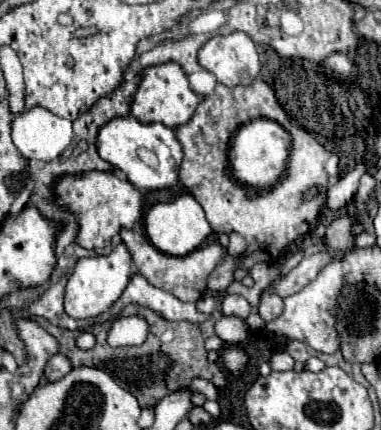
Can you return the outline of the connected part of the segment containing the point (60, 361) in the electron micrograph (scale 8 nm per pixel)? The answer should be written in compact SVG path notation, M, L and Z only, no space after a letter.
M53 354L51 358L49 358L49 362L47 362L47 368L45 368L45 376L47 376L47 380L59 380L59 378L63 378L65 374L69 374L69 370L71 370L73 366L71 366L71 362L69 362L69 358L65 358L65 354Z

